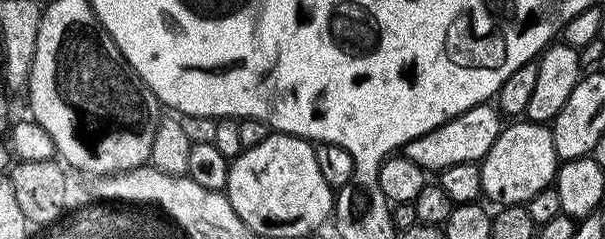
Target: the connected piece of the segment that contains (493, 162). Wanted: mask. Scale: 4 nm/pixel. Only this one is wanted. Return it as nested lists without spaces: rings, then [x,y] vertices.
[[[518,121],[515,127],[503,126],[498,135],[498,140],[488,149],[488,153],[481,161],[478,176],[482,182],[482,195],[490,199],[503,199],[506,205],[525,205],[530,202],[536,193],[547,190],[553,184],[555,175],[558,174],[560,158],[554,144],[554,132],[549,126],[529,121]]]

